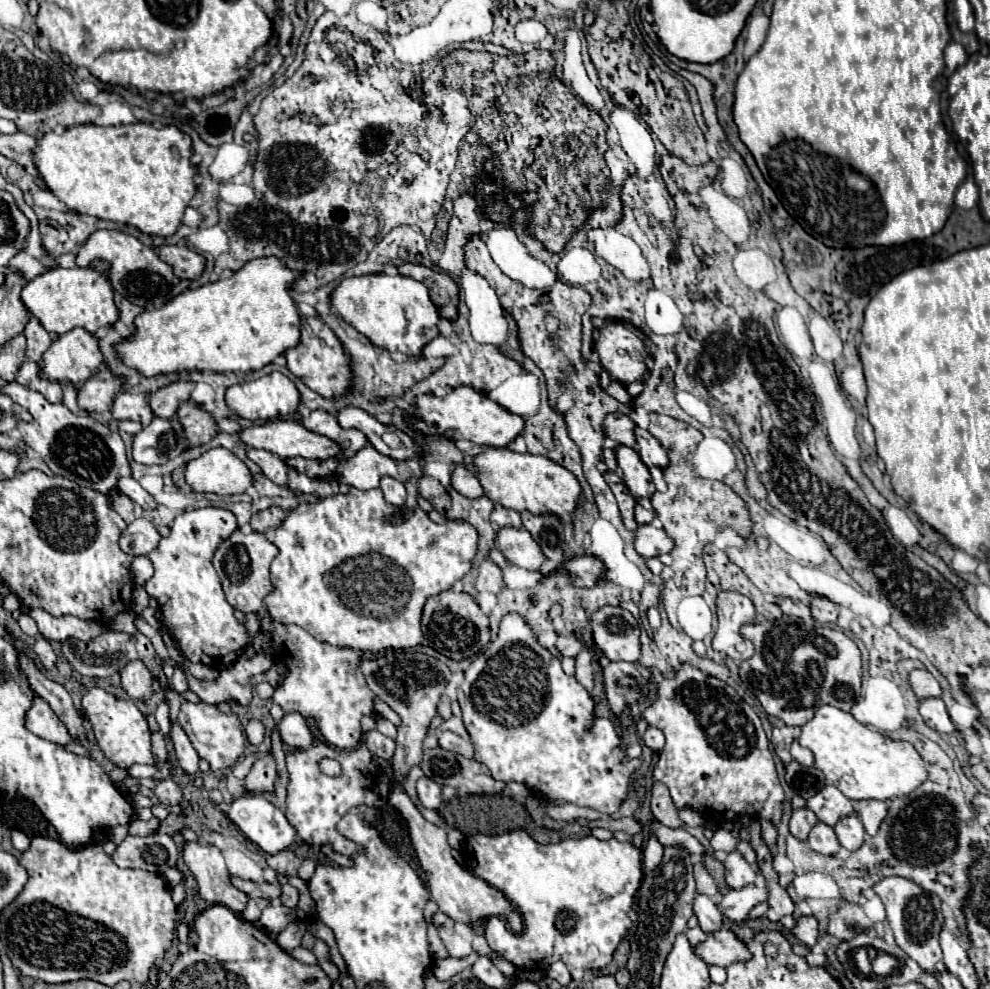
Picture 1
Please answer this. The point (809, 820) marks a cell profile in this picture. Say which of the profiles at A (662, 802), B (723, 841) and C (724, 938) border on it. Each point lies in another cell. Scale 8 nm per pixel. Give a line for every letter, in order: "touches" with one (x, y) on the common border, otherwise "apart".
A: apart
B: apart
C: apart

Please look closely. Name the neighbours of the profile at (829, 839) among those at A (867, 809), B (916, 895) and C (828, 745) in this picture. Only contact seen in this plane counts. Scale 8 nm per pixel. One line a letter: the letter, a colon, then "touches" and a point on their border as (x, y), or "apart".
A: apart
B: apart
C: apart

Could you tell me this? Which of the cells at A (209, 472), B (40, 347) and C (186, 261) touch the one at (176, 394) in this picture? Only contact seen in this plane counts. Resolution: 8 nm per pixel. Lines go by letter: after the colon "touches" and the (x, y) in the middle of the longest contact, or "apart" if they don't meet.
A: apart
B: apart
C: apart

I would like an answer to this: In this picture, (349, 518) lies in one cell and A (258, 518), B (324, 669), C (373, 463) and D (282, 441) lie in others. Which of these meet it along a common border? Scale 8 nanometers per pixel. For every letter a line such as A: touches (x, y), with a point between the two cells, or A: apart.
A: touches (279, 523)
B: touches (313, 636)
C: touches (363, 489)
D: apart

